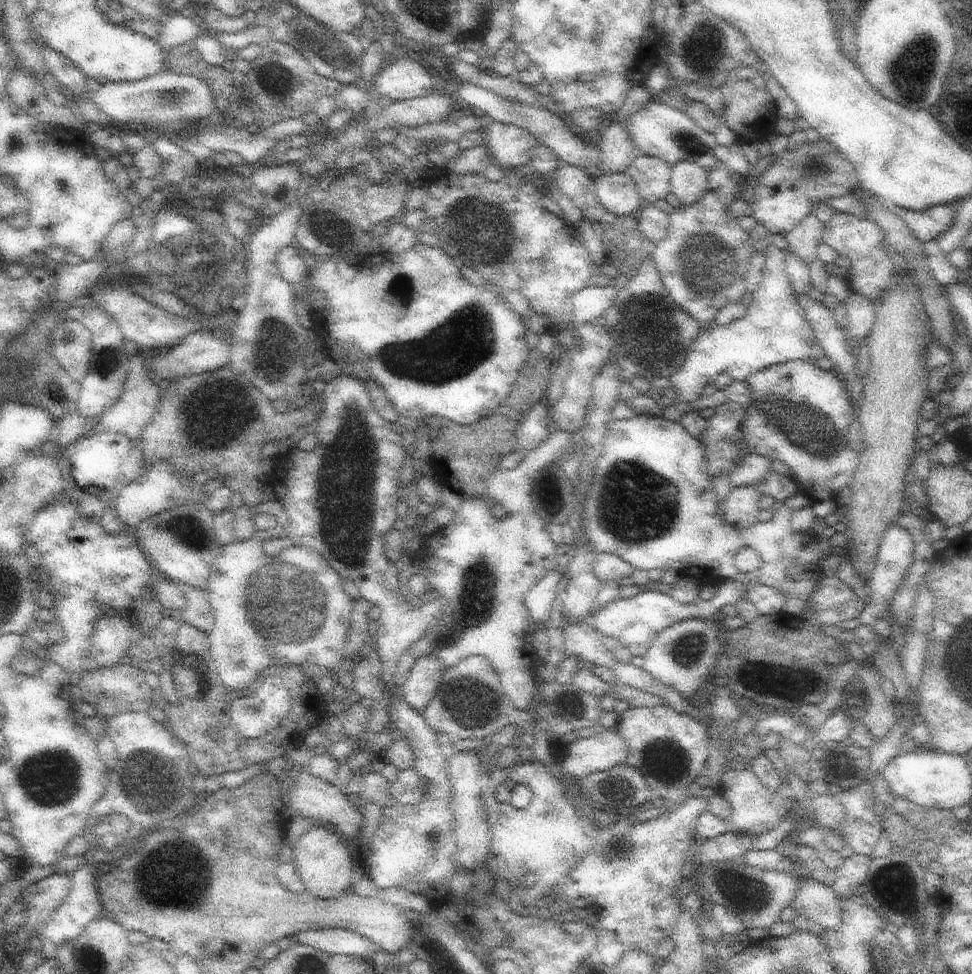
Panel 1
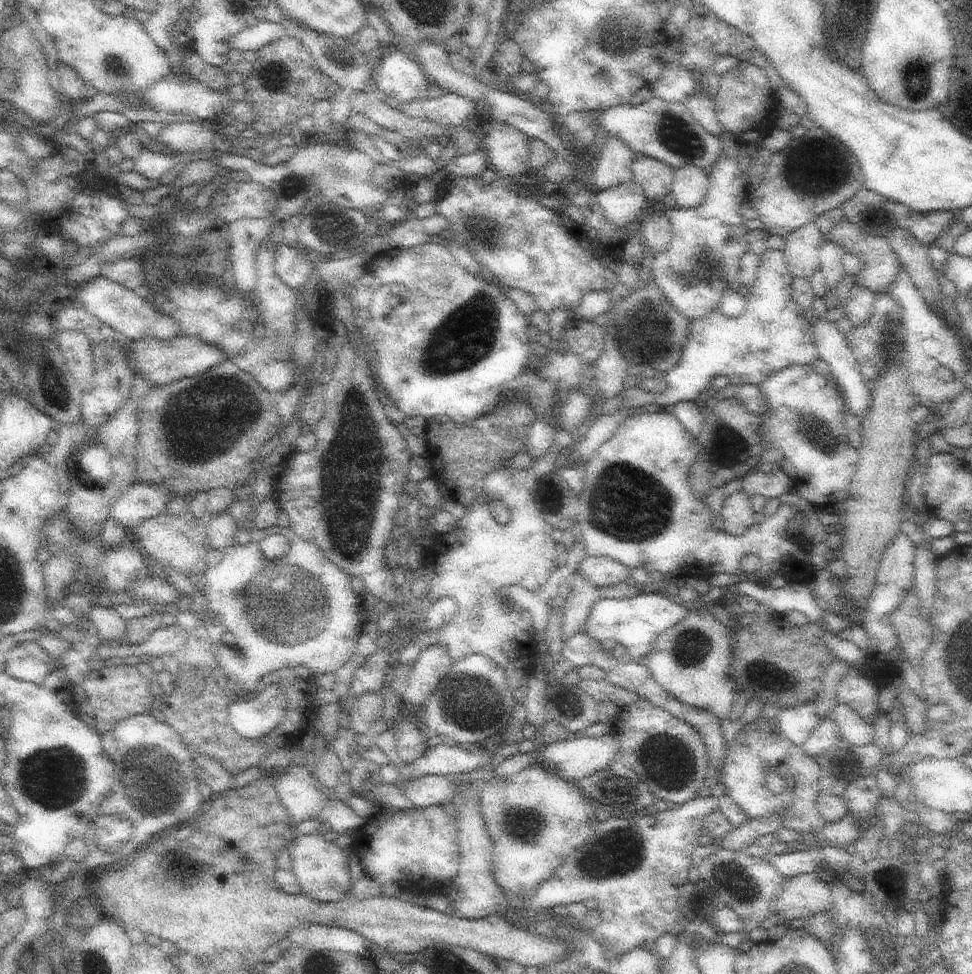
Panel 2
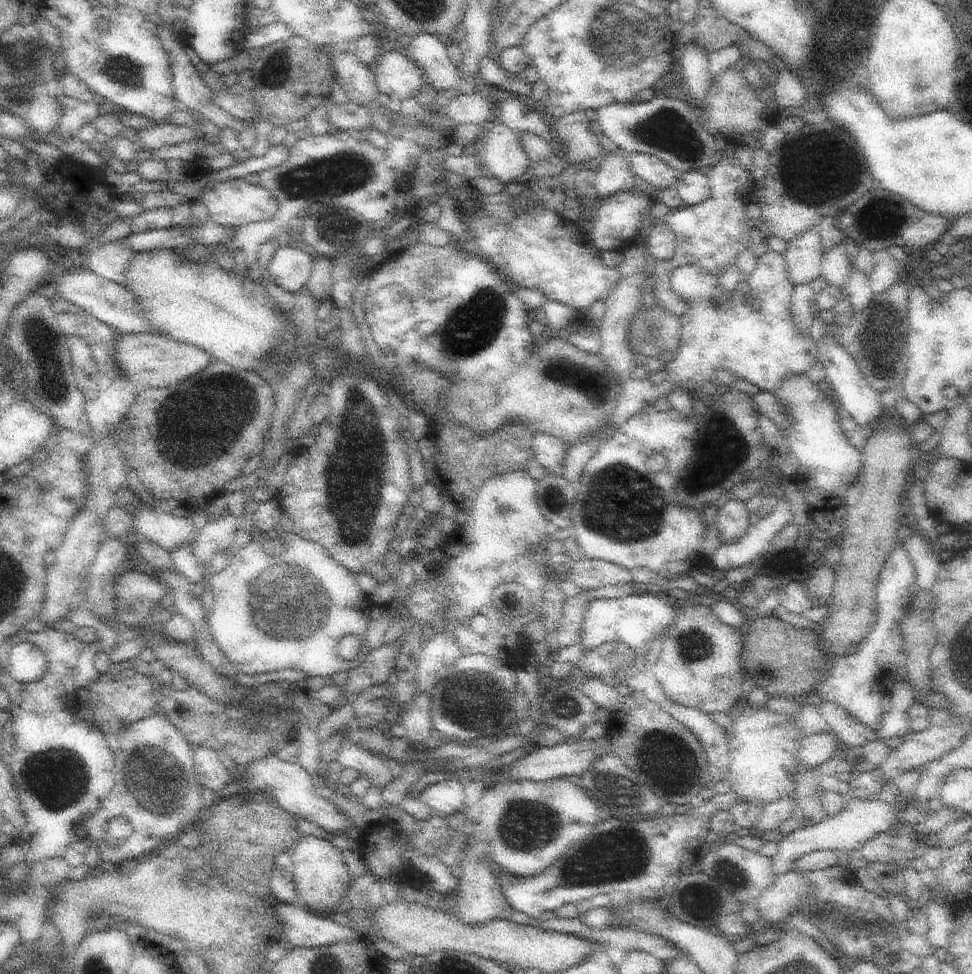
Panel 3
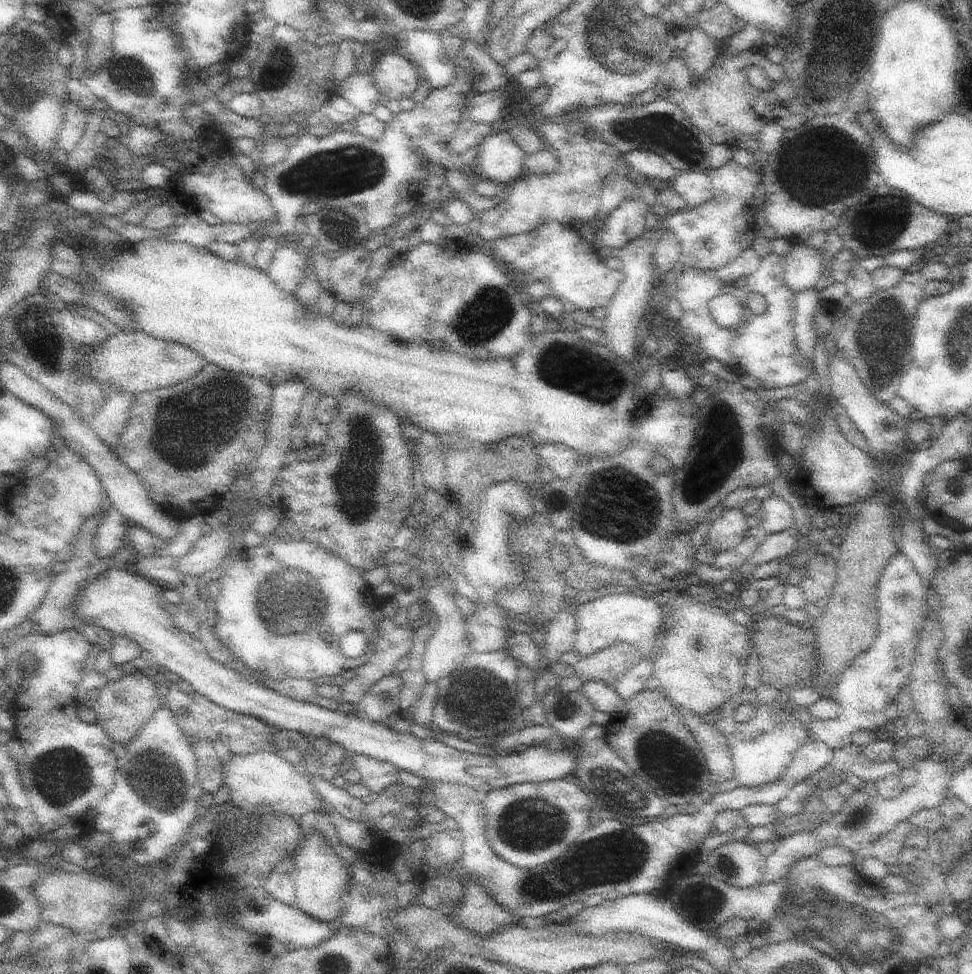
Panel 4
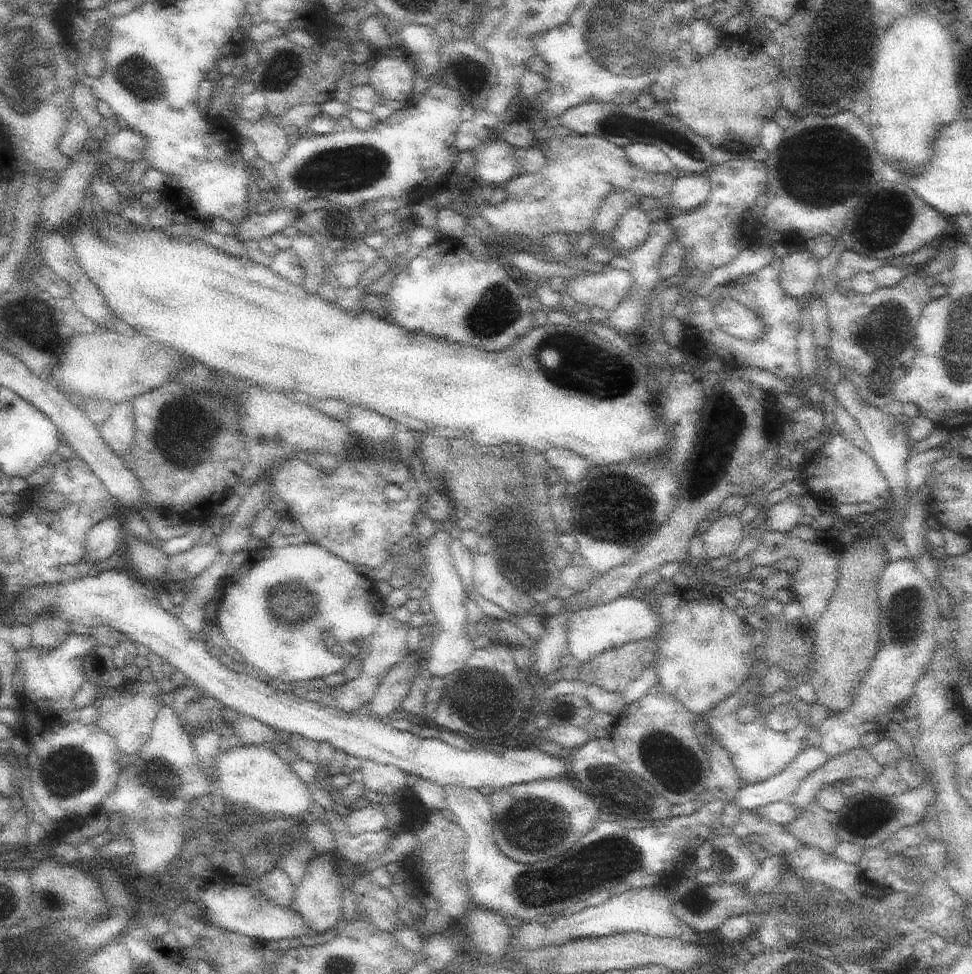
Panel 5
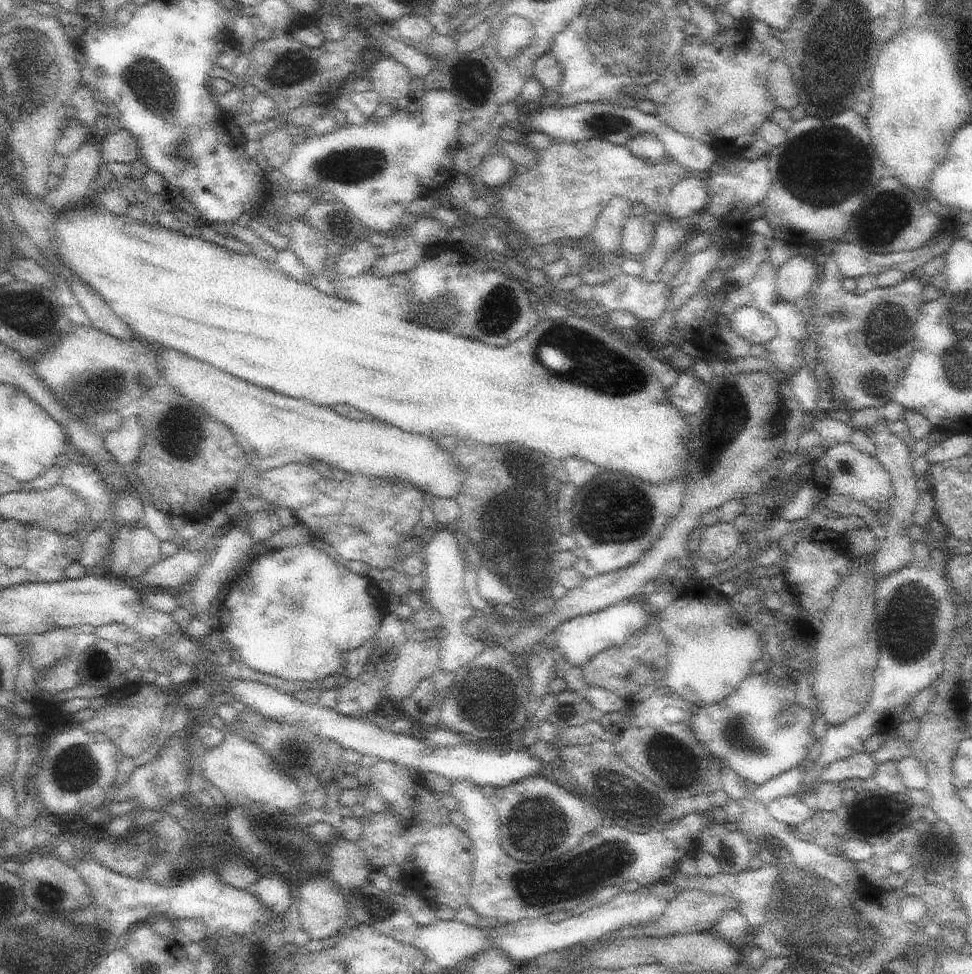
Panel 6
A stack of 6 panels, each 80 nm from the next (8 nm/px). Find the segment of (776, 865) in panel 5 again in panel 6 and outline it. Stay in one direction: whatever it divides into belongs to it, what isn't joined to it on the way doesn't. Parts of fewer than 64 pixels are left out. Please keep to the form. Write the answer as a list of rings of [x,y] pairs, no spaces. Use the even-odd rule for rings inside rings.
[[[772,859],[770,864],[762,864],[761,868],[756,871],[746,870],[733,875],[722,873],[715,877],[707,877],[699,872],[696,876],[686,876],[686,880],[688,880],[688,888],[733,896],[739,904],[739,911],[746,917],[751,926],[752,933],[755,933],[766,922],[765,914],[778,880],[779,870],[780,866],[776,866]]]

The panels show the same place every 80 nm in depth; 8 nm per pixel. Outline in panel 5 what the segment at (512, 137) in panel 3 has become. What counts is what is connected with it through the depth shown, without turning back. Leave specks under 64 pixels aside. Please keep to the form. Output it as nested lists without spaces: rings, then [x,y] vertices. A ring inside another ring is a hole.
[[[499,138],[478,154],[474,175],[479,183],[498,190],[520,174],[522,168],[516,160],[515,150],[512,145]]]

